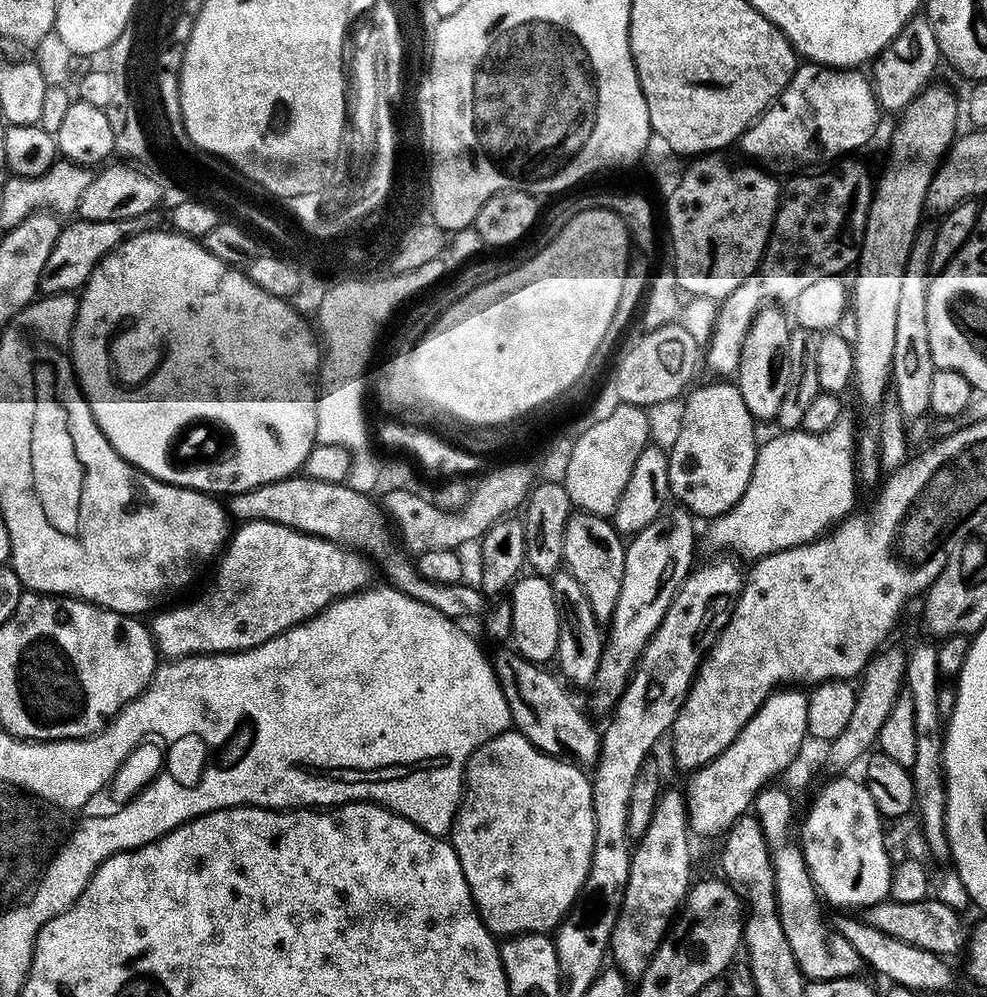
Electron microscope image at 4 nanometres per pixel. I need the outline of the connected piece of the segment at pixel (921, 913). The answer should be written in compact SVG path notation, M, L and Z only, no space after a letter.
M929 898L917 904L903 904L894 899L887 899L867 909L866 922L874 926L874 930L882 930L882 934L890 934L890 938L898 938L898 942L906 942L906 946L918 946L918 950L926 950L941 958L953 958L965 951L970 939L970 924L963 920L964 916L949 906L943 899Z

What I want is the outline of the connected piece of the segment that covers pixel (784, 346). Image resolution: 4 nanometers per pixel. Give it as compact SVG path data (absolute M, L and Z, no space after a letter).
M780 306L761 310L752 324L740 359L738 387L742 398L746 398L746 410L750 410L757 422L779 421L782 404L790 398L790 390L794 390L798 379L798 356L796 360L796 348L792 345L793 325L789 313L787 316L784 312L787 311Z

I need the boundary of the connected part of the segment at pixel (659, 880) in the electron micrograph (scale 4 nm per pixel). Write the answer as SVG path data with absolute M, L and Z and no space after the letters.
M665 791L656 808L654 822L650 822L650 830L646 830L644 839L639 841L637 848L640 849L632 852L630 886L626 886L622 914L612 935L611 959L616 959L615 967L629 981L642 980L677 919L676 911L681 911L693 889L692 844L688 836L690 821L685 793Z

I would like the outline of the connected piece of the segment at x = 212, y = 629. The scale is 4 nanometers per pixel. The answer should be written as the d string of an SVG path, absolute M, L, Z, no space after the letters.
M266 522L245 524L237 529L219 557L220 565L216 568L216 577L208 593L193 604L184 604L173 612L161 611L151 617L152 639L156 642L157 653L165 661L185 660L188 656L223 656L229 652L249 652L286 634L299 624L313 620L334 601L365 591L373 583L373 565L361 553L341 548L339 544Z

